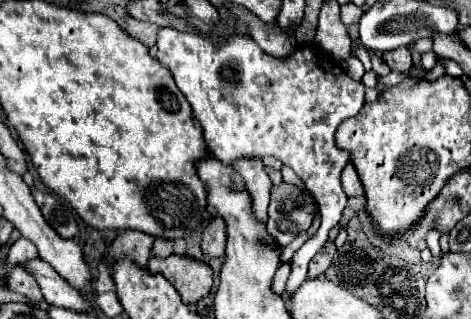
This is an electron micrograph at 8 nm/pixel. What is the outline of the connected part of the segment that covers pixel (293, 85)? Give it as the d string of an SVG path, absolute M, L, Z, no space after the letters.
M228 22L228 36L219 41L221 46L217 41L214 36L206 37L180 32L174 28L162 28L156 42L158 48L156 58L172 72L176 86L190 102L192 112L204 130L204 140L208 144L208 150L222 164L232 164L240 158L262 160L264 156L274 156L284 166L290 166L302 178L310 194L316 198L322 214L322 224L320 230L314 234L314 238L310 238L290 260L292 274L288 278L284 294L284 298L288 298L290 292L294 292L306 280L308 262L326 244L328 232L340 222L342 212L346 208L348 196L342 190L340 174L344 166L350 162L350 154L346 154L346 150L340 150L336 146L334 134L340 122L354 118L364 106L364 86L350 80L348 74L344 74L344 70L338 66L338 62L332 56L322 54L314 46L302 44L296 46L290 56L274 58L268 52L264 52L248 34L240 34L234 22Z

